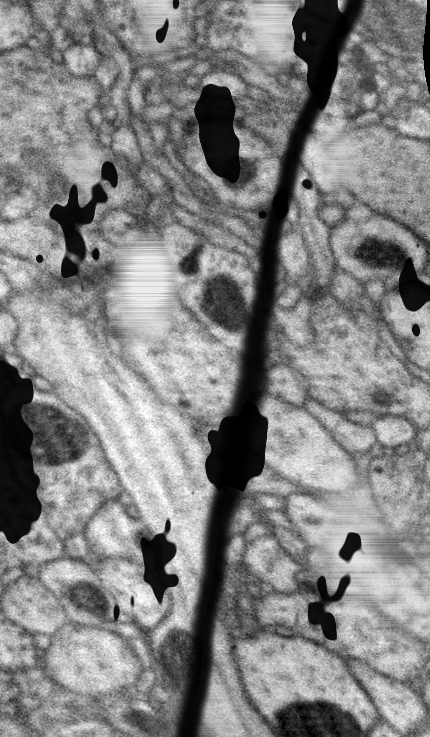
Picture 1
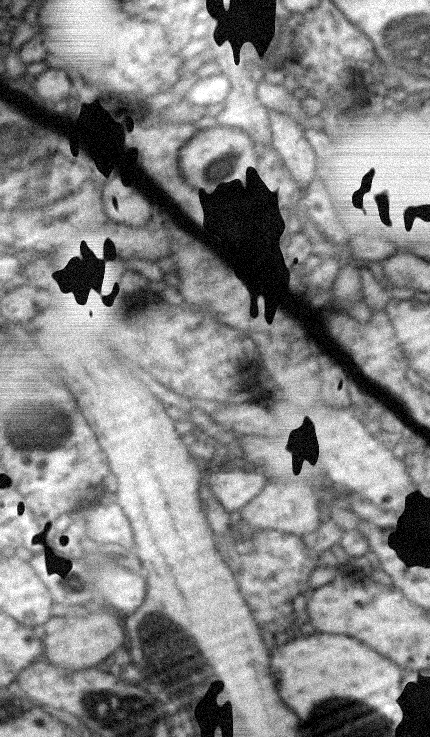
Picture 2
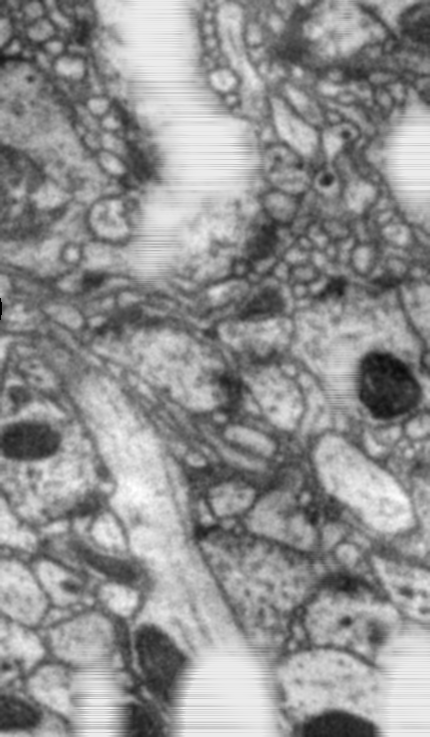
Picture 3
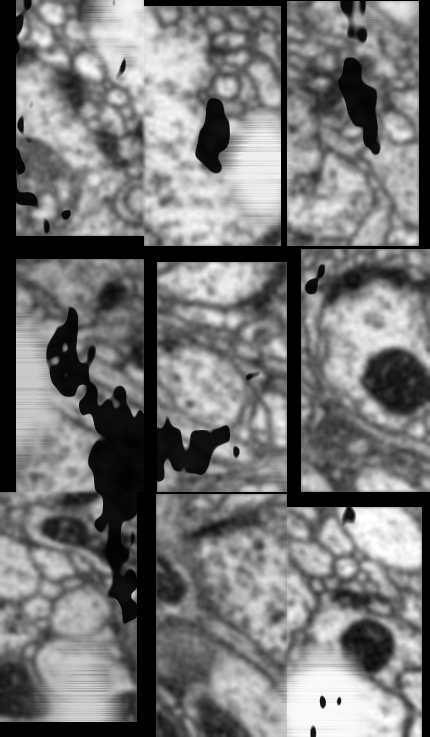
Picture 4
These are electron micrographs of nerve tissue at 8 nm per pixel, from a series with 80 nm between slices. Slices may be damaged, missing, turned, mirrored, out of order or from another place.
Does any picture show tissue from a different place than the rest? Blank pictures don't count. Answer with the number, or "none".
none

